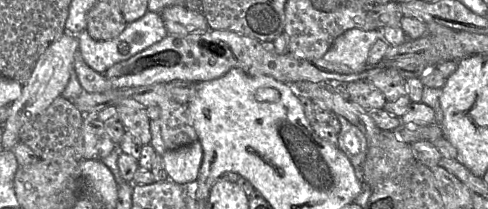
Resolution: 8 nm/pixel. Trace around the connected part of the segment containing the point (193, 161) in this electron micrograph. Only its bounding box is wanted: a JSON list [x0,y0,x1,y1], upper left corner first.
[161,141,203,184]

